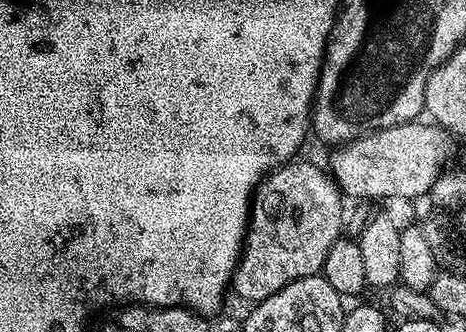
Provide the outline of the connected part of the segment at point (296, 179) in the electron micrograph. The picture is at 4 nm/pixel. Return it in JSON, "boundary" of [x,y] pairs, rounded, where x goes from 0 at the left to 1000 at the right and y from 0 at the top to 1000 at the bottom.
{"boundary":[[[620,485],[575,518],[543,584],[541,633],[532,639],[532,699],[524,705],[524,753],[515,759],[494,855],[496,873],[506,873],[509,895],[526,901],[532,919],[554,916],[571,895],[597,883],[597,870],[622,858],[622,846],[689,825],[700,762],[708,762],[708,738],[732,717],[740,602],[730,566],[693,500],[687,506],[670,491],[635,488]]]}

